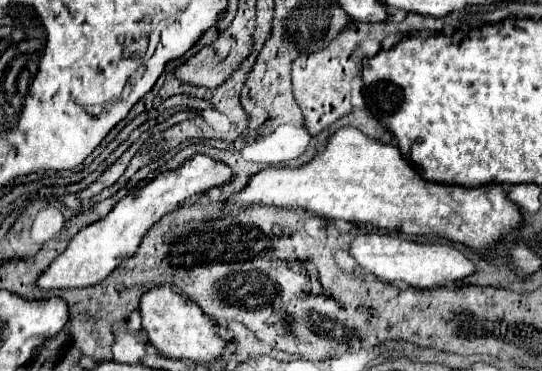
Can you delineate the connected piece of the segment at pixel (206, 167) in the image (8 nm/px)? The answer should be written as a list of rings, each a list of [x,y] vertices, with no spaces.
[[[196,154],[190,160],[186,160],[180,168],[156,176],[148,184],[140,186],[134,194],[124,196],[106,218],[82,228],[70,240],[70,244],[62,252],[62,256],[58,256],[48,266],[48,270],[42,272],[42,276],[38,276],[36,286],[40,290],[48,292],[48,290],[86,288],[86,286],[100,284],[120,262],[124,262],[128,256],[132,256],[136,252],[136,248],[138,248],[140,240],[144,238],[144,234],[148,232],[148,228],[152,224],[156,224],[164,214],[172,212],[180,202],[184,202],[192,194],[206,192],[214,186],[222,186],[230,178],[232,178],[232,170],[226,164],[214,160],[206,154]]]

